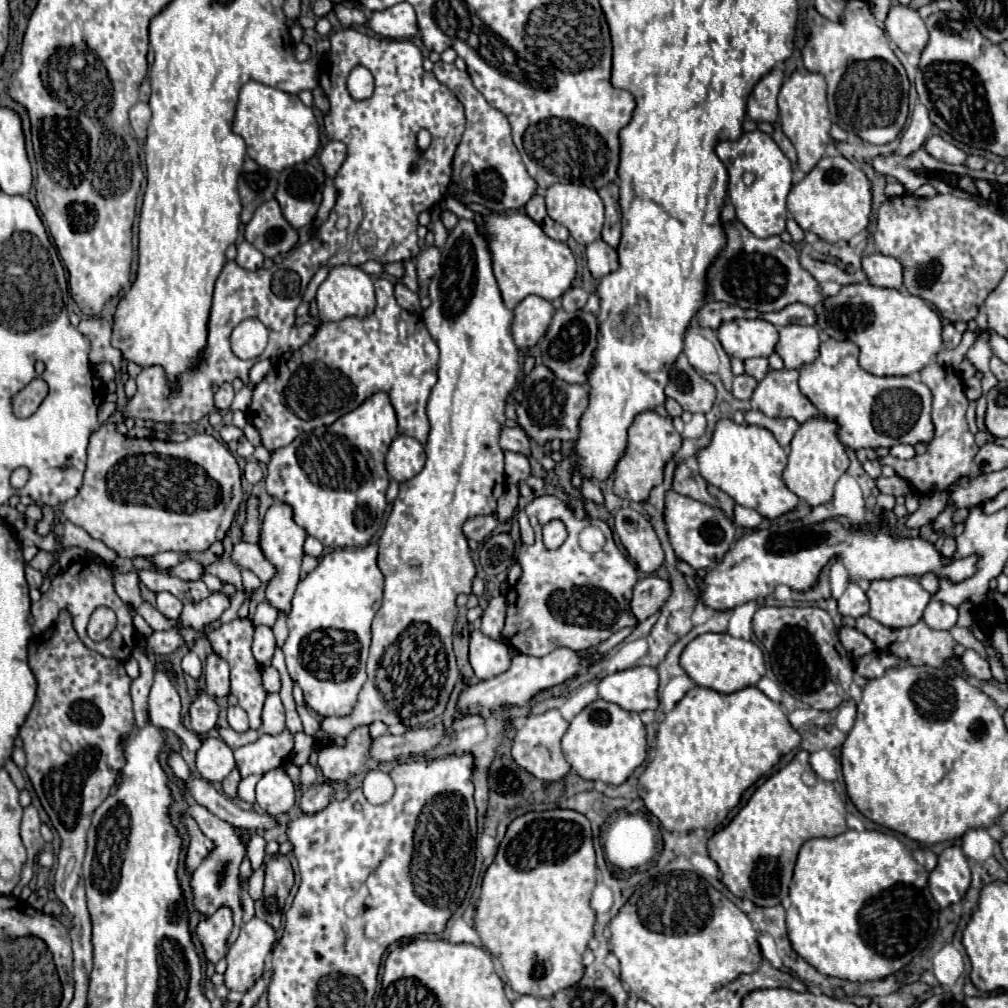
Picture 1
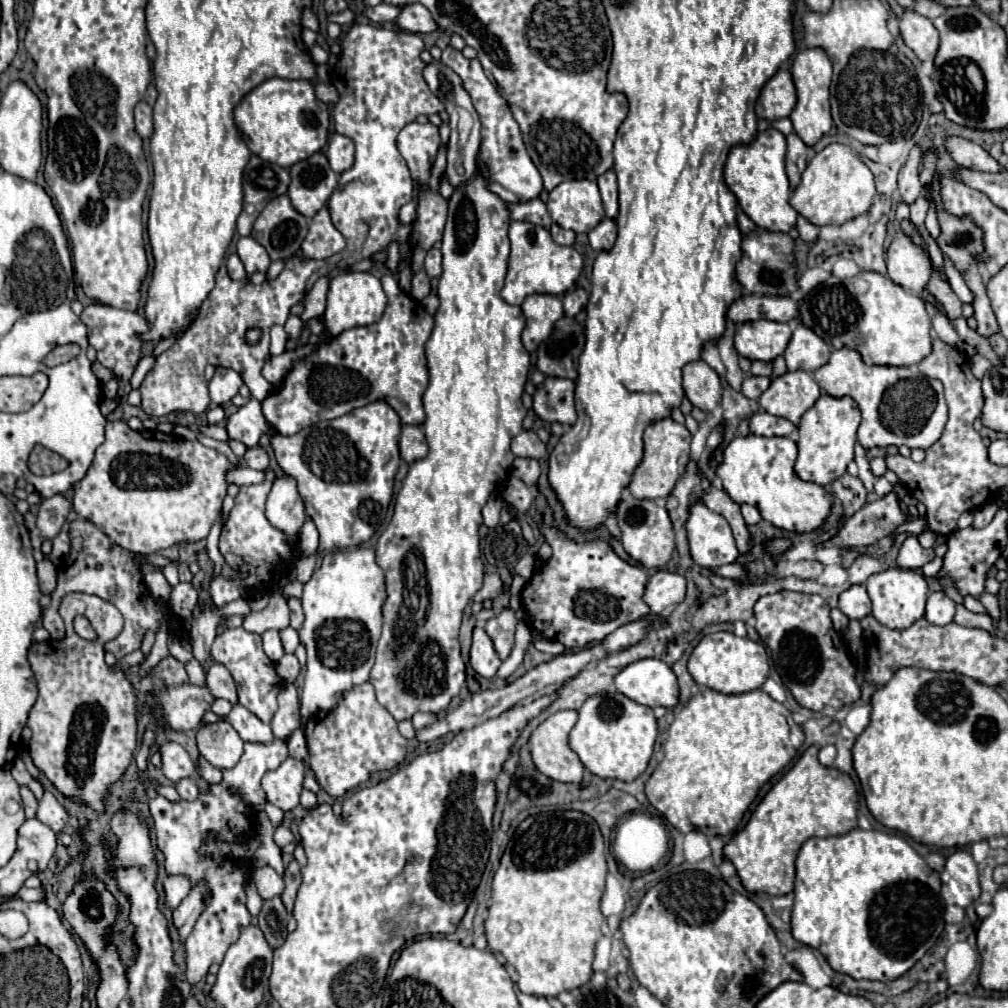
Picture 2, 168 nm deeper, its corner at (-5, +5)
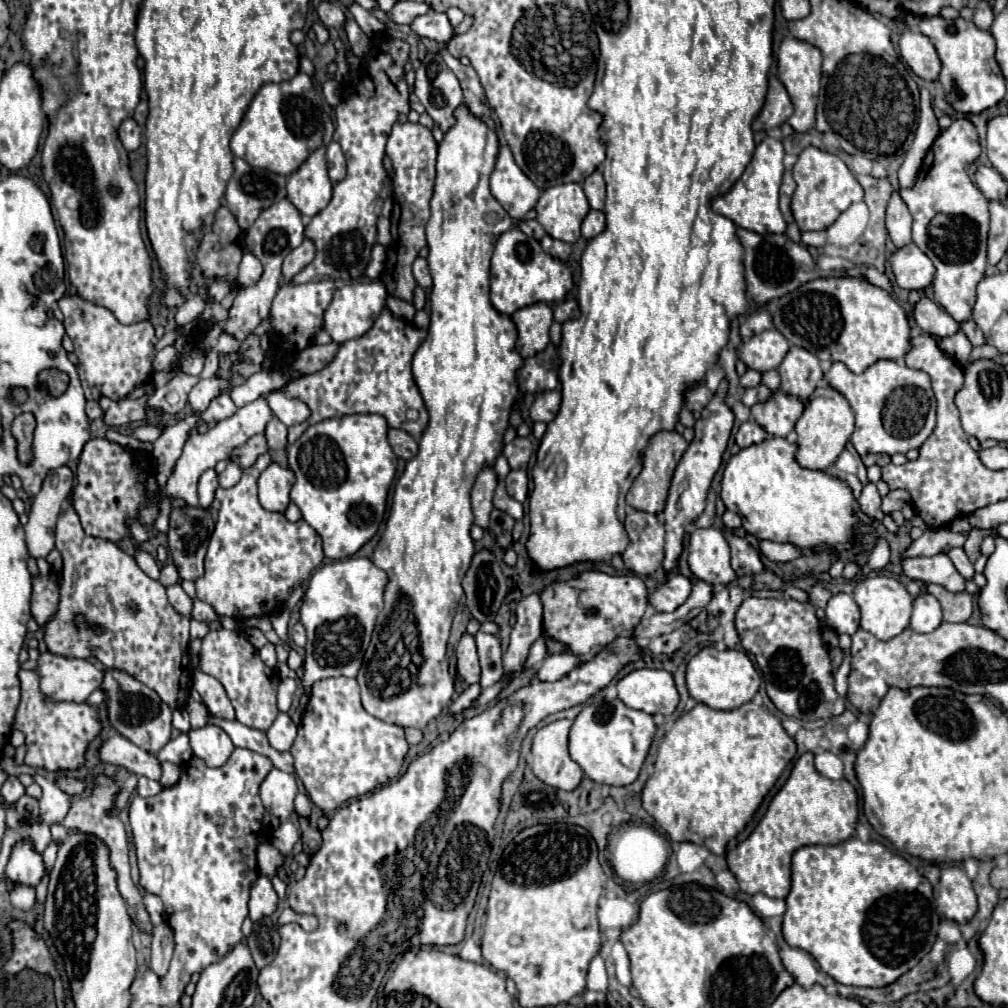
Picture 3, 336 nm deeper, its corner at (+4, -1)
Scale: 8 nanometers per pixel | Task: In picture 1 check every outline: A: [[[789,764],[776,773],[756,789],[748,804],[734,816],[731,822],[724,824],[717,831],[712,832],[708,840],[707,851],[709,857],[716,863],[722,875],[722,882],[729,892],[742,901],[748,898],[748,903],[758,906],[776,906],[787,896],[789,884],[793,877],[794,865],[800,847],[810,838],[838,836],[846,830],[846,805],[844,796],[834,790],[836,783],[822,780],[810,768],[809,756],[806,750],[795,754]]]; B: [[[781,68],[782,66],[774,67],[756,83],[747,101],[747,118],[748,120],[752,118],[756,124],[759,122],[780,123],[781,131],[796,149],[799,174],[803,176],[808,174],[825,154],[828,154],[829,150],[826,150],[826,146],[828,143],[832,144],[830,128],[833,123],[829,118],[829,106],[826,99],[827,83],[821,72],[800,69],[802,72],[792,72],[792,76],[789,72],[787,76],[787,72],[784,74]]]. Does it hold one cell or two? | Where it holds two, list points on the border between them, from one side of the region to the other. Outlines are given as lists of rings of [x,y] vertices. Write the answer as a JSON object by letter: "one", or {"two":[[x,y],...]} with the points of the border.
{"A":"one","B":{"two":[[786,75],[777,93],[778,121]]}}

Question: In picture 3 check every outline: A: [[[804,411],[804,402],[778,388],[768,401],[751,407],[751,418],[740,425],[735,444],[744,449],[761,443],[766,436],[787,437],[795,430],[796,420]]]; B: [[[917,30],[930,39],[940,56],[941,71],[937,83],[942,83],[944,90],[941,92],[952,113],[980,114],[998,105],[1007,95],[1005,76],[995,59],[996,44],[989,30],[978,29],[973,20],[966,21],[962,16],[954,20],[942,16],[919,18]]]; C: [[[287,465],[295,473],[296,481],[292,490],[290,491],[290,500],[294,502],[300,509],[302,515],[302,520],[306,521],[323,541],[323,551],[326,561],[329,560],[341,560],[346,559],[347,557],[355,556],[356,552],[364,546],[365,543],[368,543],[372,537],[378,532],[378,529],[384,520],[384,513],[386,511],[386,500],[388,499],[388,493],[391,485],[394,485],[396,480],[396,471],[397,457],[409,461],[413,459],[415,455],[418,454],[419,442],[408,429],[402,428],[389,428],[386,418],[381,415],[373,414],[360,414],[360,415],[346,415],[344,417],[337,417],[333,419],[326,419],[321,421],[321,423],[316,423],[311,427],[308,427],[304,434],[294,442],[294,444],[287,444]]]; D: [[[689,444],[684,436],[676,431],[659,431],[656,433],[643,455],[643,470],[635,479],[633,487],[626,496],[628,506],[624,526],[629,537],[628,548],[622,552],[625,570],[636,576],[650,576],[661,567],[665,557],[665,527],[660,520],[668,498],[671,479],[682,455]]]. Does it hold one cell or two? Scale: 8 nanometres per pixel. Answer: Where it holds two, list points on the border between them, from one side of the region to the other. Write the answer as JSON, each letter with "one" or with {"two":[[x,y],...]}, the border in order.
{"A":{"two":[[752,417],[759,426],[768,435]]},"B":"one","C":{"two":[[389,428],[386,433],[387,442],[397,456]]},"D":{"two":[[628,509],[632,507],[659,515]]}}

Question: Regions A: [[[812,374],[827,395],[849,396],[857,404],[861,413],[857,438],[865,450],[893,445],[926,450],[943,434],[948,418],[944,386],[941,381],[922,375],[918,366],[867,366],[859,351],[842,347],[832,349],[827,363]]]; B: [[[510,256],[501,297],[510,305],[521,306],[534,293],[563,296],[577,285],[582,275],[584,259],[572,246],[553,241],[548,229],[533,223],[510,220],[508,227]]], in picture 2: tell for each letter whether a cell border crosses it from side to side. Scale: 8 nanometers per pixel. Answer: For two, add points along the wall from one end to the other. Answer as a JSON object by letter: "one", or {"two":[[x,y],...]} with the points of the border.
{"A":"one","B":"one"}

